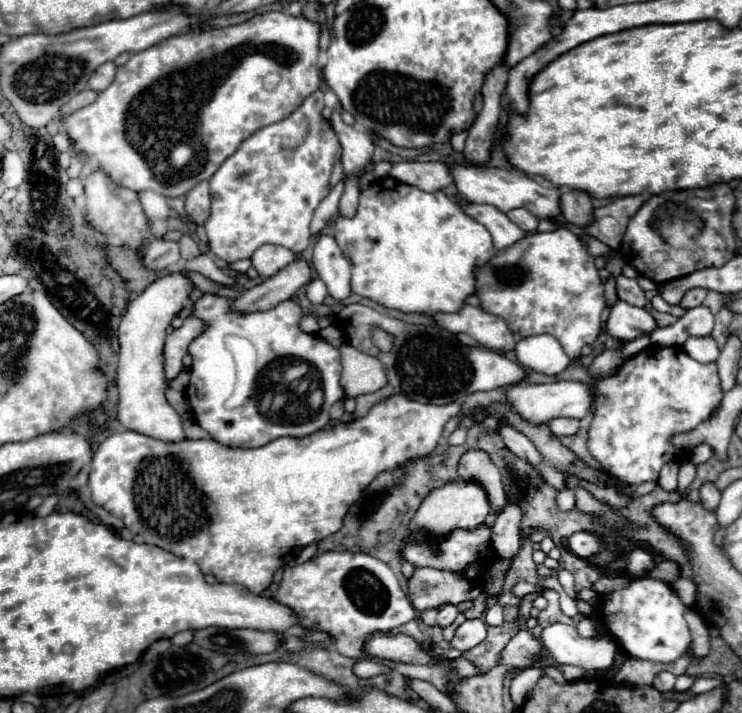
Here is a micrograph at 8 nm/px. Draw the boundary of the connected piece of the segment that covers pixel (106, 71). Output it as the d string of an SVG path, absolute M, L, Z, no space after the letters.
M104 63L104 65L98 67L98 71L94 71L94 75L90 77L88 89L92 89L92 91L104 91L104 89L114 81L114 75L116 75L116 65L114 65L114 63Z

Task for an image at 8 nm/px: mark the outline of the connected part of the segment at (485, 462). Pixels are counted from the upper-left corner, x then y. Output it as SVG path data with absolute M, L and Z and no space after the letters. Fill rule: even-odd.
M468 451L462 455L458 465L458 475L462 481L474 479L474 483L482 483L486 487L486 495L490 495L490 511L502 513L506 507L506 497L502 491L502 475L498 467L490 461L484 451Z

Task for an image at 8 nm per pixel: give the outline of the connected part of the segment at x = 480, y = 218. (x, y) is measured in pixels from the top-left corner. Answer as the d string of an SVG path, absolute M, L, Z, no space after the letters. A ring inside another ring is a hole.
M456 195L456 203L462 207L462 211L464 211L468 217L476 219L478 223L482 223L482 225L488 229L488 233L492 235L492 243L494 243L494 247L496 247L498 251L510 247L512 243L516 243L518 239L522 239L522 237L526 235L518 225L514 225L514 223L508 219L506 213L498 211L498 209L492 207L492 205L462 203L462 197L460 197L460 195Z

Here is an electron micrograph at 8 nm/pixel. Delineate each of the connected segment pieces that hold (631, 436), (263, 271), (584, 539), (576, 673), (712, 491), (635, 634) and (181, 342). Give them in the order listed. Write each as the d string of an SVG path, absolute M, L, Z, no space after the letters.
M650 345L646 347L642 353L630 357L616 373L614 377L608 377L608 379L600 379L596 383L596 407L594 407L594 419L592 419L592 425L590 425L590 431L588 431L588 449L592 453L594 459L598 459L618 481L624 481L624 483L644 483L644 481L656 481L658 479L658 473L660 473L660 467L664 465L666 457L668 461L676 459L680 455L678 449L672 447L670 443L670 435L672 433L680 433L680 431L690 431L694 429L698 423L702 423L704 419L710 417L710 413L716 409L716 405L720 403L724 391L720 389L720 379L718 379L718 373L716 373L716 363L698 363L696 359L692 359L686 351L682 351L682 347L660 347L660 345Z
M262 245L258 251L254 251L254 255L250 257L252 267L262 275L262 277L272 277L274 273L278 273L282 267L286 267L288 263L292 263L296 259L296 255L286 249L286 247L278 247L278 245Z
M576 531L574 535L568 537L568 547L574 555L578 555L580 559L588 559L596 553L600 553L602 549L602 541L588 531Z
M560 665L562 675L566 677L566 681L578 681L586 675L586 671L582 671L582 667L574 667L574 665Z
M704 483L700 487L700 501L708 511L716 511L716 507L720 503L720 491L716 489L714 483Z
M648 577L632 579L622 591L614 591L604 601L604 625L630 657L670 663L690 647L690 631L684 621L684 605L668 583Z
M188 317L180 329L174 329L168 333L164 343L164 373L166 379L174 379L184 367L182 357L186 355L186 349L190 341L204 329L204 323L200 319Z

